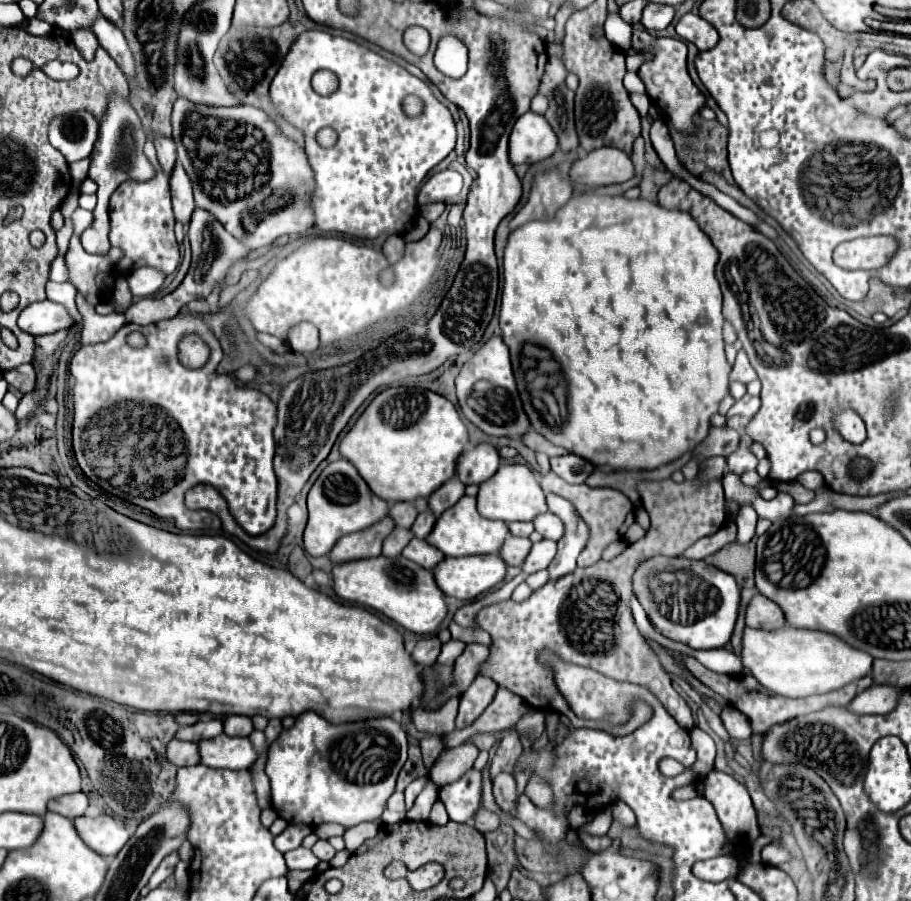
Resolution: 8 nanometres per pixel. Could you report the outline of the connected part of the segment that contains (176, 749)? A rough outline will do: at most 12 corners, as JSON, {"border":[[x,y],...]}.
{"border":[[173,739],[167,759],[177,767],[199,765],[197,743]]}

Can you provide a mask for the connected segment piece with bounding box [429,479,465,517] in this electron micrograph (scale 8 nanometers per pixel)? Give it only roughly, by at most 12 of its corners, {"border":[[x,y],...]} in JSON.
{"border":[[459,479],[447,481],[429,497],[429,509],[439,517],[465,493]]}

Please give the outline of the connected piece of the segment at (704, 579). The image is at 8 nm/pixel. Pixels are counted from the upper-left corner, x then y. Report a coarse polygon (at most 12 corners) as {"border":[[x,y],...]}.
{"border":[[653,557],[633,587],[649,621],[691,649],[729,643],[733,575]]}

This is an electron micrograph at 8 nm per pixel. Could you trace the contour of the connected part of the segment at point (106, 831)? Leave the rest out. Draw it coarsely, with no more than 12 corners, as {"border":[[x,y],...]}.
{"border":[[111,815],[77,817],[79,837],[103,857],[117,855],[129,839]]}

